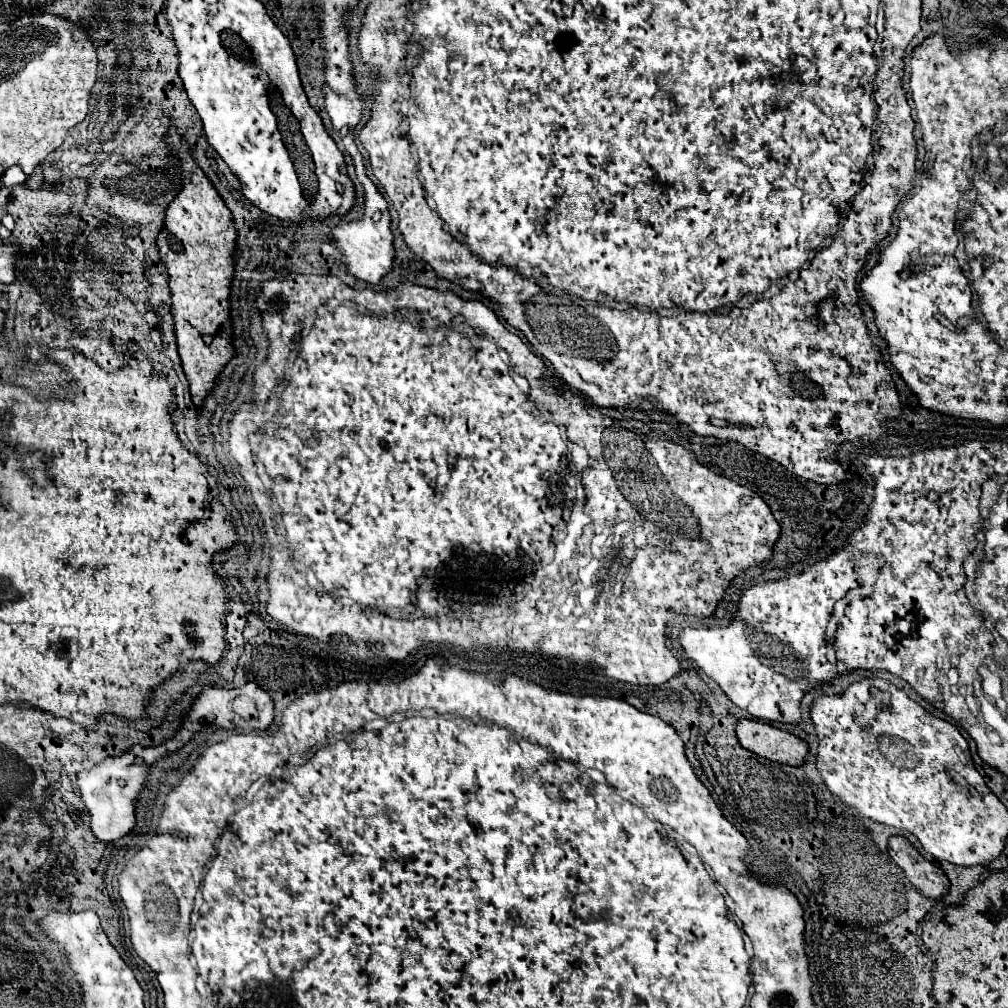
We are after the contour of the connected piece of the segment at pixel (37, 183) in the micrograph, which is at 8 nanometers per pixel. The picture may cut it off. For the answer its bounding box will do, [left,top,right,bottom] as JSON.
[24,164,44,190]

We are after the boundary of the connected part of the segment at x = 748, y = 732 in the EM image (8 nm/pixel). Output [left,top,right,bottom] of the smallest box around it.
[736,720,808,766]

